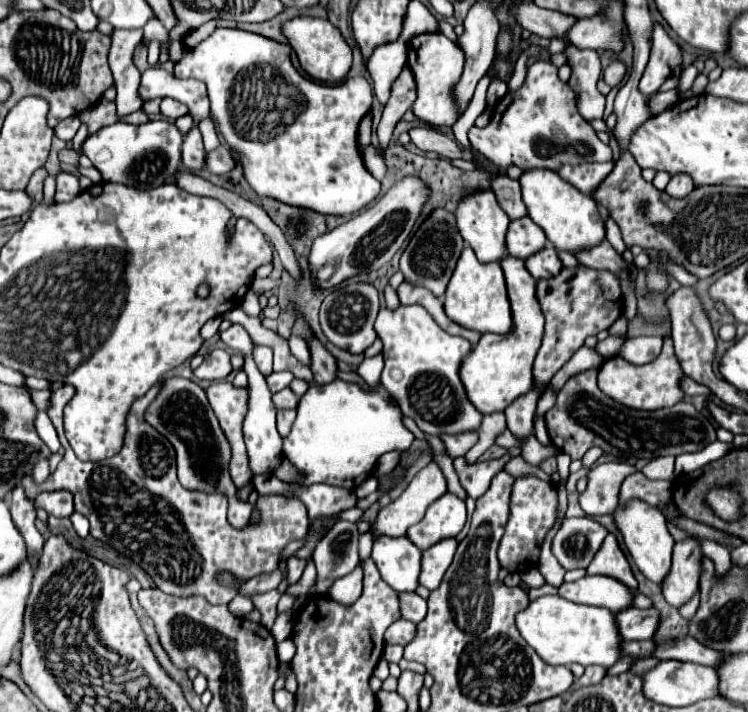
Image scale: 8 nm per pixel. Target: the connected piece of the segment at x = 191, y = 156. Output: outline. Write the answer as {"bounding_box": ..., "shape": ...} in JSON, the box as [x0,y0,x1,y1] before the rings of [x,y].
{"bounding_box":[181,126,205,170],"shape":[[[193,126],[187,132],[185,140],[183,140],[181,162],[189,170],[201,170],[203,164],[205,164],[205,150],[203,150],[203,142],[201,142],[201,134],[199,134],[199,128],[197,126]]]}

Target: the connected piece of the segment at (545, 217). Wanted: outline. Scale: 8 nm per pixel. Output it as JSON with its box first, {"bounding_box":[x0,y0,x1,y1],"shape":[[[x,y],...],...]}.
{"bounding_box":[519,170,605,254],"shape":[[[525,170],[519,178],[523,190],[523,202],[529,210],[531,220],[541,226],[549,238],[549,242],[559,252],[577,254],[577,250],[589,250],[605,240],[605,224],[599,216],[597,202],[591,196],[581,194],[569,182],[563,182],[557,172],[551,170]]]}

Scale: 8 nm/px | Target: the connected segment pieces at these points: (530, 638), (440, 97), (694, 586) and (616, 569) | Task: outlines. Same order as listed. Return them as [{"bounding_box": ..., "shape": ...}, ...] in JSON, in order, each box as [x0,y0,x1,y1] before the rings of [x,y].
[{"bounding_box":[515,596,623,668],"shape":[[[541,596],[533,600],[527,610],[519,612],[515,622],[527,644],[553,666],[599,664],[609,668],[619,662],[619,656],[623,656],[623,638],[619,638],[619,630],[615,628],[615,614],[607,608],[575,604],[561,596]]]},{"bounding_box":[407,34,465,128],"shape":[[[421,34],[411,38],[407,52],[417,52],[417,64],[411,64],[417,82],[417,100],[413,104],[415,116],[439,128],[441,126],[451,128],[462,116],[457,110],[452,90],[463,74],[465,63],[463,50],[443,34]]]},{"bounding_box":[663,538,703,608],"shape":[[[699,538],[677,540],[673,548],[673,568],[663,582],[663,596],[675,608],[687,604],[699,592],[699,578],[703,574],[703,552]]]},{"bounding_box":[587,532,637,590],"shape":[[[611,532],[607,534],[607,538],[603,540],[603,546],[597,550],[595,558],[587,566],[587,574],[611,576],[611,578],[617,578],[619,582],[627,584],[631,590],[637,590],[637,580],[633,576],[629,560],[617,542],[617,536]]]}]

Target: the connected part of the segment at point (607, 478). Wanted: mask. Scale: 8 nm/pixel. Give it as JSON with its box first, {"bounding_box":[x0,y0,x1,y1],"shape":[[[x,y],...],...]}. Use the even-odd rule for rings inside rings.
{"bounding_box":[579,461,635,514],"shape":[[[620,461],[606,462],[599,464],[597,468],[591,468],[587,490],[579,498],[585,514],[613,514],[617,510],[619,486],[631,472],[635,472],[635,468],[627,462]]]}

